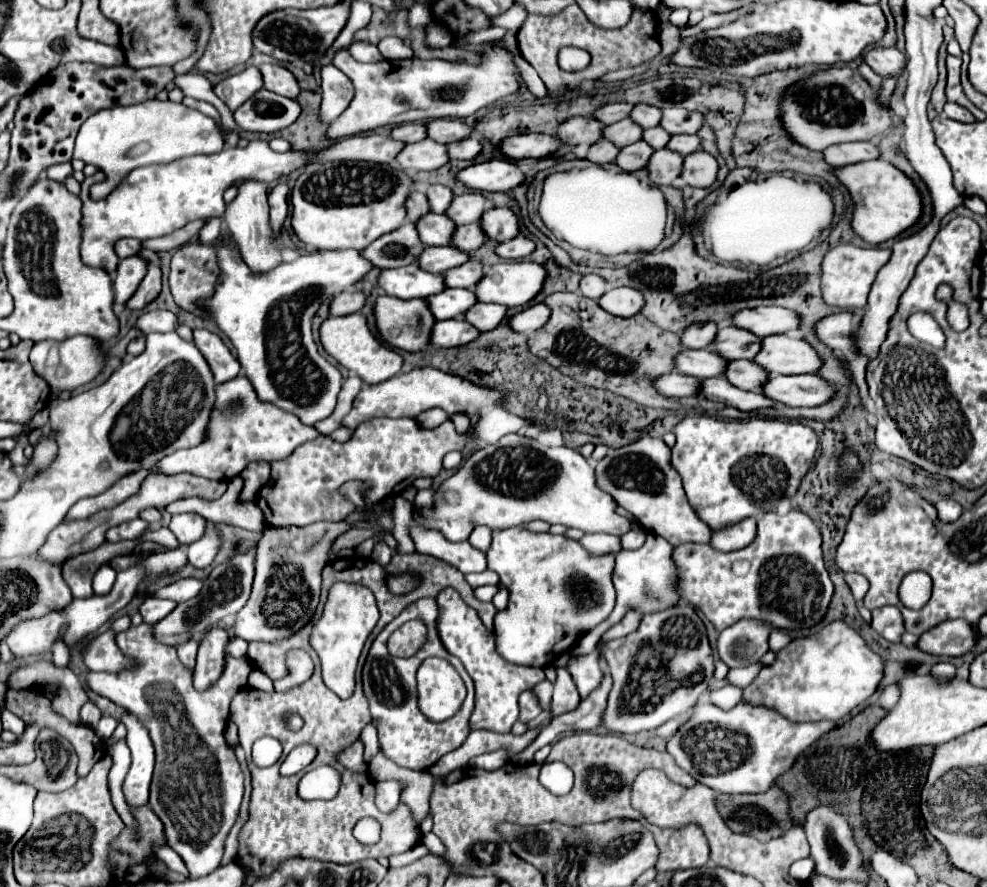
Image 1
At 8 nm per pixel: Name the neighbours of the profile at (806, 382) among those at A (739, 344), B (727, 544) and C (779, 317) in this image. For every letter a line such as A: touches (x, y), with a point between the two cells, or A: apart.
A: apart
B: apart
C: apart

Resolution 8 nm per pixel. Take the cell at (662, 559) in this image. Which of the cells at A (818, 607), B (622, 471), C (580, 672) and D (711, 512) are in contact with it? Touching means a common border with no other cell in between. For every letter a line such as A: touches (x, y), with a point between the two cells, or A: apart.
A: touches (677, 574)
B: touches (661, 537)
C: touches (582, 653)
D: apart

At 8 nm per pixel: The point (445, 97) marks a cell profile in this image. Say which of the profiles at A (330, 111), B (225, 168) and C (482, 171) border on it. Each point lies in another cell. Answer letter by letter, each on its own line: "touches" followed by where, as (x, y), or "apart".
A: touches (351, 86)
B: touches (343, 137)
C: apart

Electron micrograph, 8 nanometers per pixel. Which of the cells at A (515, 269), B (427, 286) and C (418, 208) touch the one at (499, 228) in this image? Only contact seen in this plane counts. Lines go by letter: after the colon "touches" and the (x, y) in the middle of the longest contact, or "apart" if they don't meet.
A: apart
B: apart
C: apart

